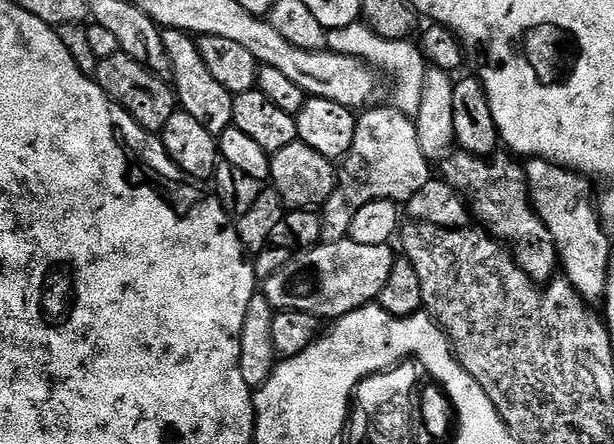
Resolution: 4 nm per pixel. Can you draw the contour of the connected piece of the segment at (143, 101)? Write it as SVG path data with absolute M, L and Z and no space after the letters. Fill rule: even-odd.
M115 53L97 60L94 80L114 103L118 103L147 133L163 134L170 115L178 111L176 90L165 78L151 73L138 59L130 59L125 53Z

